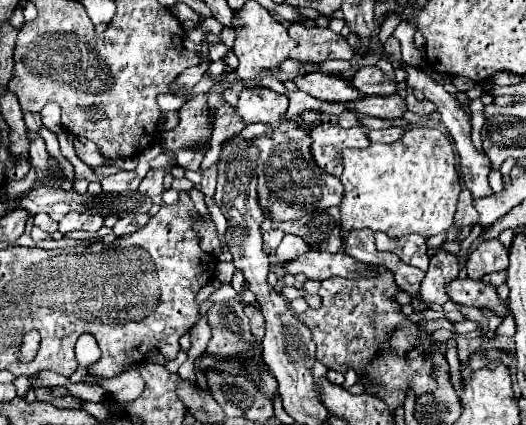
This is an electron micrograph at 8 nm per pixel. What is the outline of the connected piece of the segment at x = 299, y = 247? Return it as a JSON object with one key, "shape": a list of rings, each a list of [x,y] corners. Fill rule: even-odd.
{"shape":[[[285,235],[281,245],[275,251],[277,263],[285,263],[285,259],[295,259],[301,253],[307,253],[307,251],[311,251],[311,247],[303,239],[297,239],[297,235]]]}

